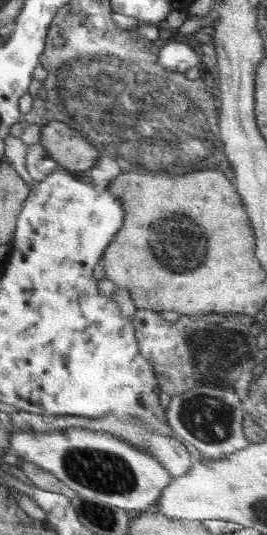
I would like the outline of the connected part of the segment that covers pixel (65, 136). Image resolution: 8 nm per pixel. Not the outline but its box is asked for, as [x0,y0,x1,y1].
[40,121,102,175]

